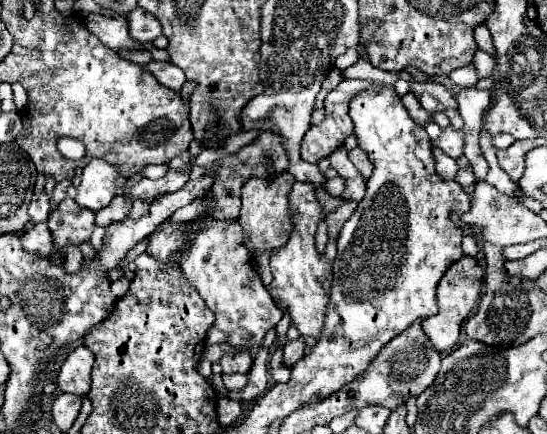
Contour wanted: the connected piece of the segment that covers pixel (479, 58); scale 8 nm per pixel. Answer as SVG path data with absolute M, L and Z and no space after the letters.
M479 48L475 53L472 62L475 65L479 80L491 75L494 67L494 60L488 53Z

